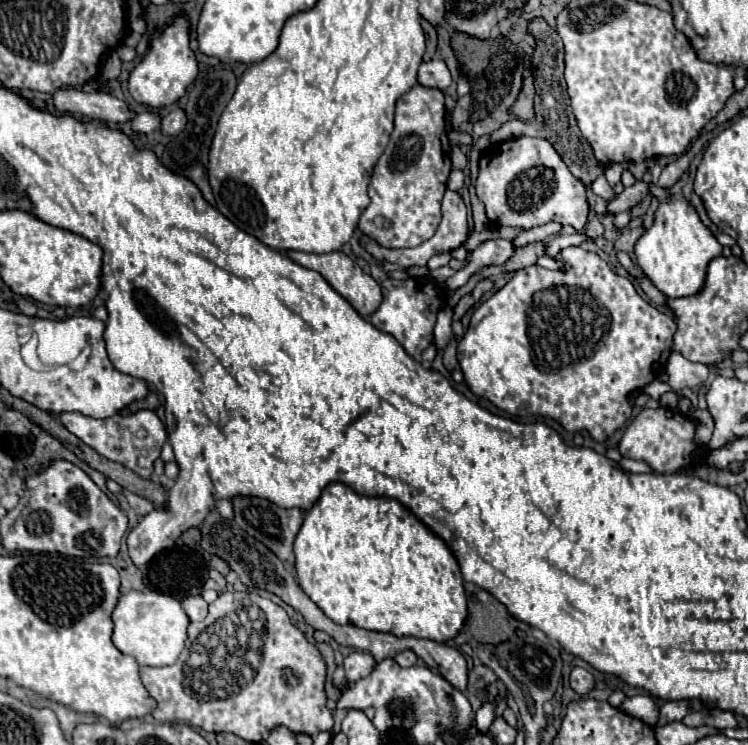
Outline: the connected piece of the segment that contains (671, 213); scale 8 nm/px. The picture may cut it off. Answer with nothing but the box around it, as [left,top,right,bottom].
[635,189,723,299]

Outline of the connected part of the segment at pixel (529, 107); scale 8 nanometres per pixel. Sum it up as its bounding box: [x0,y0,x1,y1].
[513,73,533,121]

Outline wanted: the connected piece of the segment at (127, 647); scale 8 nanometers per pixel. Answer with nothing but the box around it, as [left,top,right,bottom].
[113,591,189,665]

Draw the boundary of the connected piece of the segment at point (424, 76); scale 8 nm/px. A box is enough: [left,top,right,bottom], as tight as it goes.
[419,59,451,91]

